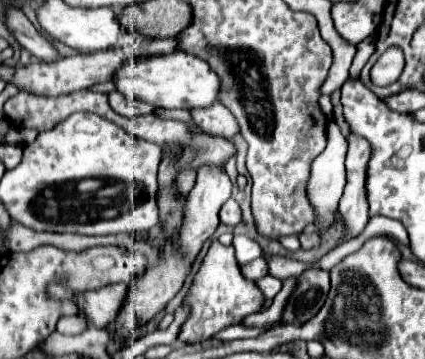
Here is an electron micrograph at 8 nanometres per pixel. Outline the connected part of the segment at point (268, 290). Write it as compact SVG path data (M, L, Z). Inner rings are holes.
M265 275L265 277L257 279L255 283L257 283L257 287L261 289L261 293L263 293L265 299L273 299L273 297L281 291L281 287L283 287L283 283L281 283L279 279L271 277L271 275Z

